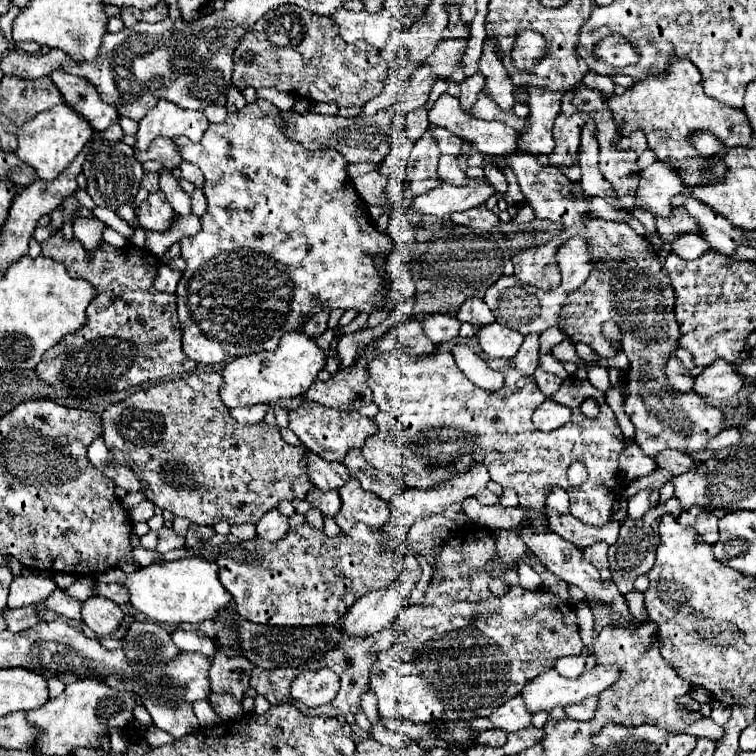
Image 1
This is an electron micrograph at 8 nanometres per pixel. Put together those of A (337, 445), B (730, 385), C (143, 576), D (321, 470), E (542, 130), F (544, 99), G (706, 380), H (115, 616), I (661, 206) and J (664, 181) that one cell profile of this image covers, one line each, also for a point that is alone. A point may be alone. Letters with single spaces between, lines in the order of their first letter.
A
B G
C
D
E F
H
I J

